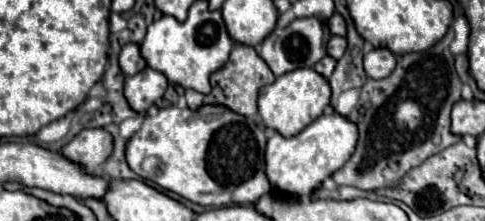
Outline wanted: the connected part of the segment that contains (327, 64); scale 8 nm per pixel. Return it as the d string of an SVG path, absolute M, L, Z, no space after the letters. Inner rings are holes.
M325 56L323 60L319 60L319 62L313 66L313 70L319 72L323 78L329 78L331 72L333 72L333 68L335 68L335 60L333 60L331 56Z

